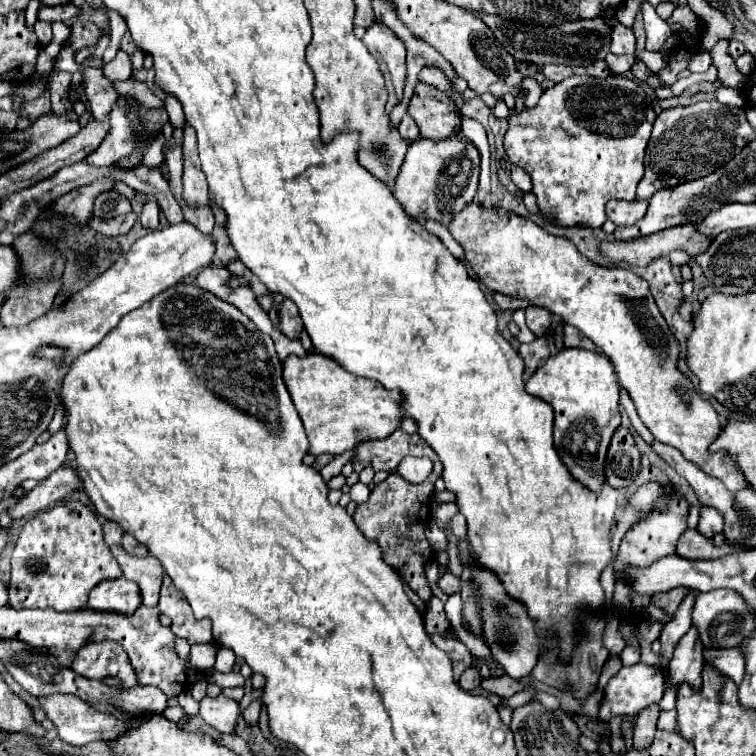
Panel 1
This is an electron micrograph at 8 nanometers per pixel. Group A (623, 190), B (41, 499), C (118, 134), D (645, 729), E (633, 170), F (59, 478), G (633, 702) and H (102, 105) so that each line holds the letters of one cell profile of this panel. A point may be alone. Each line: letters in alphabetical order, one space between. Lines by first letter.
A E
B F
C
D
G
H

